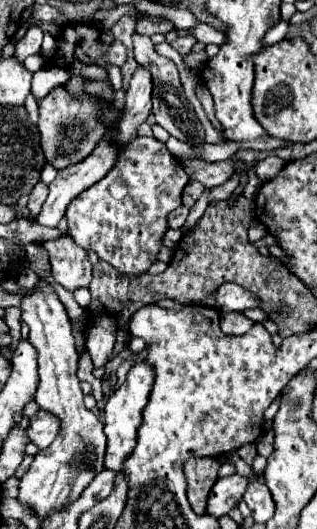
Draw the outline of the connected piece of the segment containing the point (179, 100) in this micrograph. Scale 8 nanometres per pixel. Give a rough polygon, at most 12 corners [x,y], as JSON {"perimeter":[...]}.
{"perimeter":[[134,33],[134,57],[152,71],[156,123],[202,145],[204,129],[184,95],[176,65]]}

